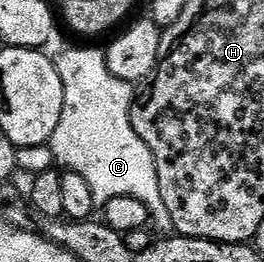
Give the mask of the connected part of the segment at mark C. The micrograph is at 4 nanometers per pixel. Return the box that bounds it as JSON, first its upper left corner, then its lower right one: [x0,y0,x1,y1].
[50,47,171,232]

